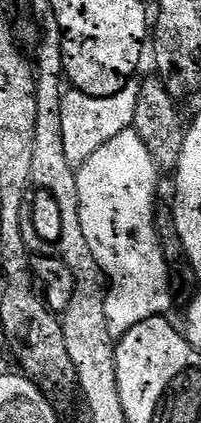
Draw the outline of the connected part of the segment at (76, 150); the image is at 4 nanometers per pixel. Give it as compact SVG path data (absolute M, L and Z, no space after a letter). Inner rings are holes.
M132 80L111 97L91 97L77 89L70 89L62 98L61 116L64 129L65 156L69 166L80 170L98 148L134 125L139 82Z

